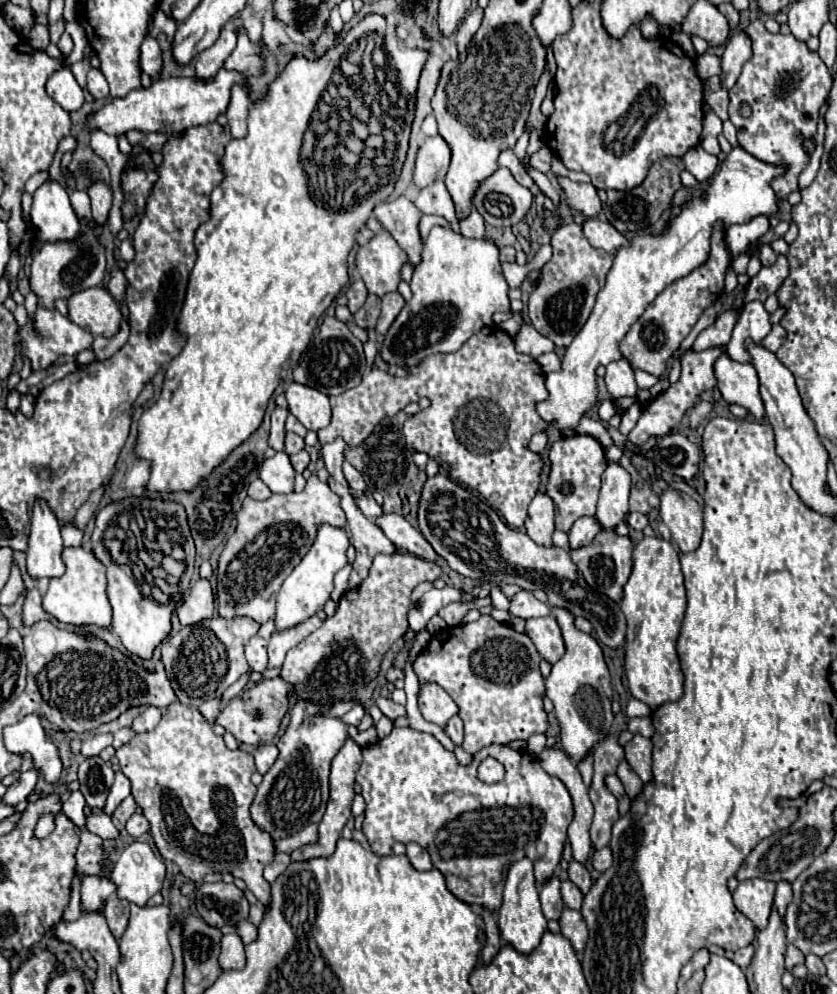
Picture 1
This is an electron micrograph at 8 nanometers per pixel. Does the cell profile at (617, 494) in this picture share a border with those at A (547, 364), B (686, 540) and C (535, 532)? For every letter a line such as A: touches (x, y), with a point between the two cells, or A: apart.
A: apart
B: apart
C: apart

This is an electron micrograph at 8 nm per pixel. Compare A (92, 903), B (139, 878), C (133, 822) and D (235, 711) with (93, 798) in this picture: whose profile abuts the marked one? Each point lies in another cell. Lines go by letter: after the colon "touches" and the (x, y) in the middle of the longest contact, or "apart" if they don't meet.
A: apart
B: apart
C: apart
D: apart

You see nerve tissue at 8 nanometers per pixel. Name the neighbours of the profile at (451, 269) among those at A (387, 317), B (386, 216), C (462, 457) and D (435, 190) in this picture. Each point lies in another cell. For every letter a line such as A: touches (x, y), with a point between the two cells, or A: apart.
A: touches (393, 320)
B: touches (420, 254)
C: touches (452, 351)
D: touches (453, 230)

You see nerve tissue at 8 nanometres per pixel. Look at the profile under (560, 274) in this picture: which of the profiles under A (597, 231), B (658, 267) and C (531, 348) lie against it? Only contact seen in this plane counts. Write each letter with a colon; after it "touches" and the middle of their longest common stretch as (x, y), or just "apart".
A: touches (592, 245)
B: touches (593, 304)
C: touches (545, 336)

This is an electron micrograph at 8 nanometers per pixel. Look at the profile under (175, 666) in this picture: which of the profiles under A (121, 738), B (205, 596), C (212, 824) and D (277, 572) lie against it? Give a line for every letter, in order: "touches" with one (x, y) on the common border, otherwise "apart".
A: apart
B: touches (200, 621)
C: touches (186, 704)
D: touches (239, 616)

